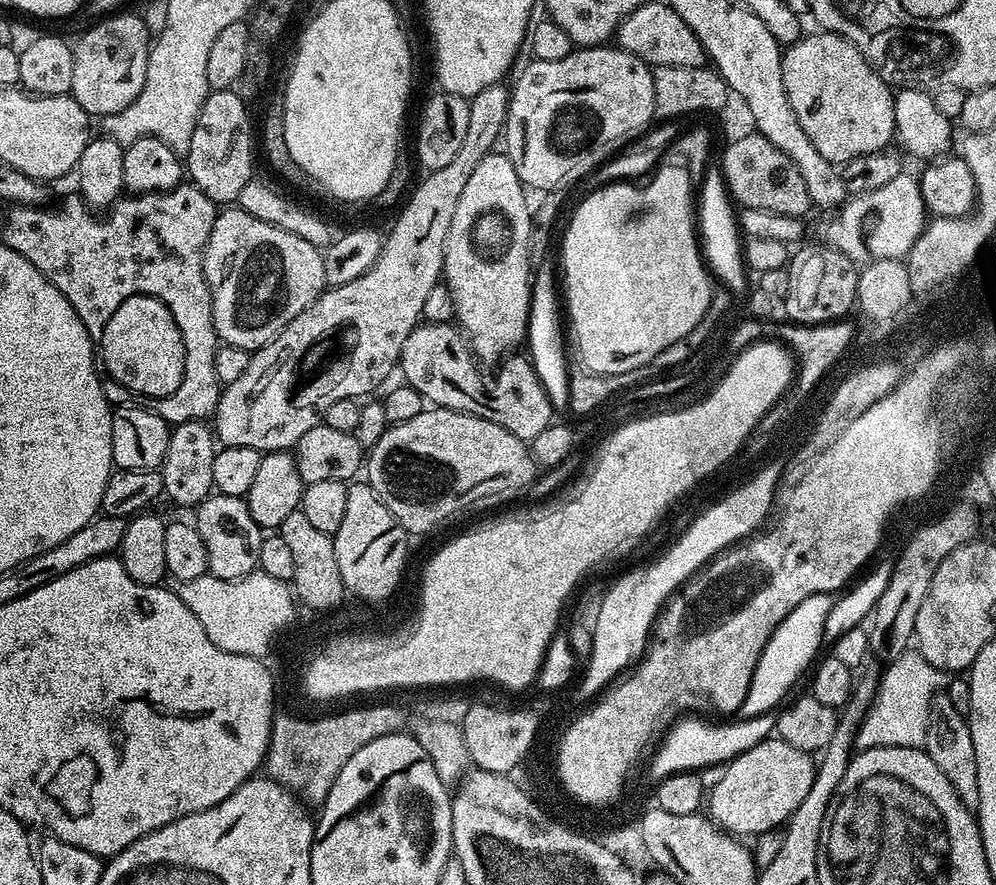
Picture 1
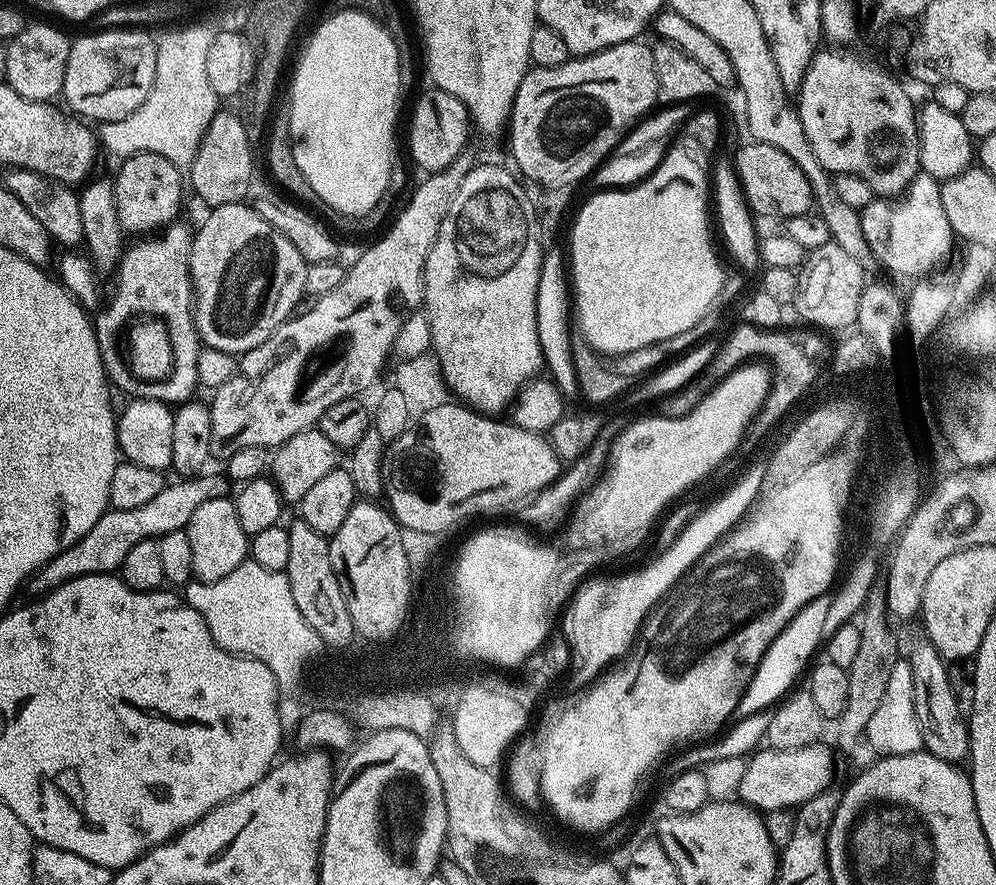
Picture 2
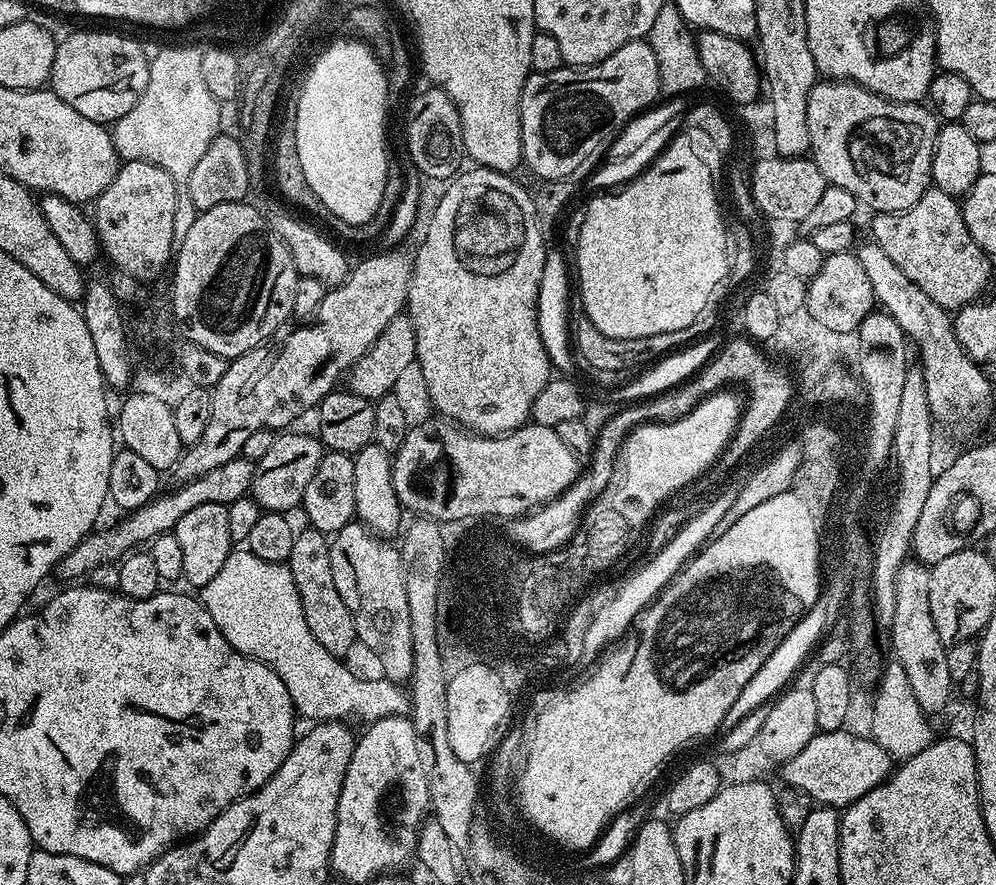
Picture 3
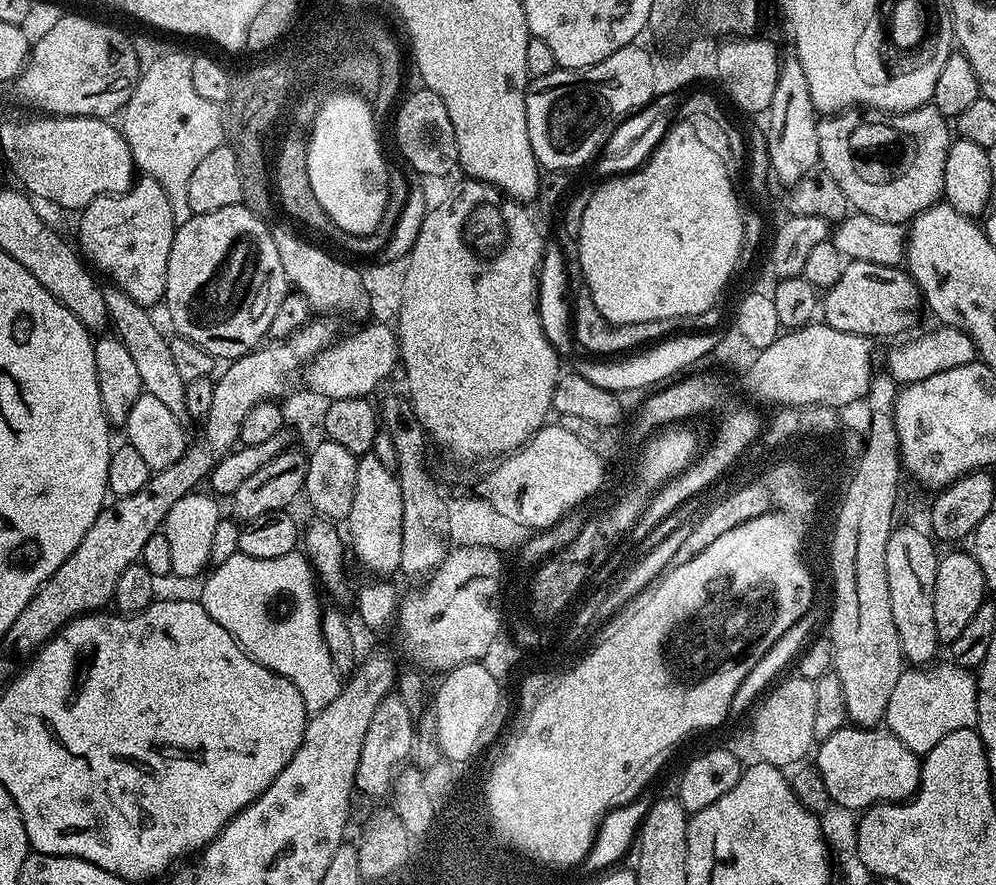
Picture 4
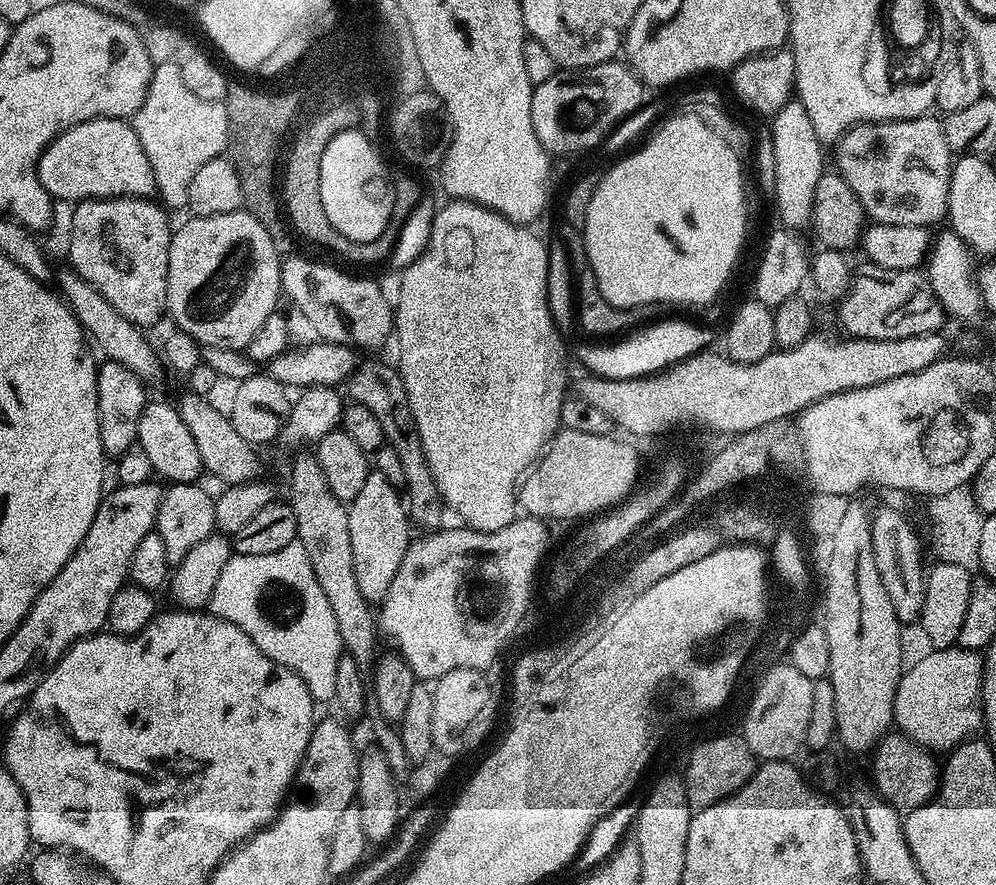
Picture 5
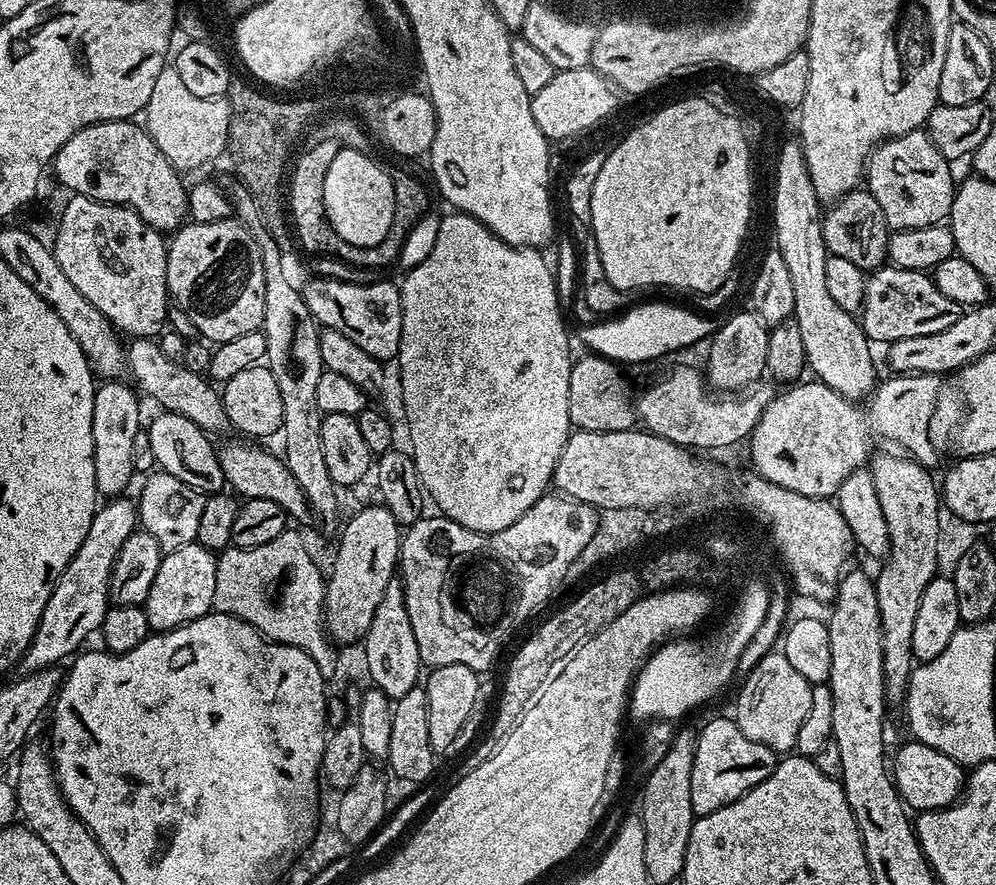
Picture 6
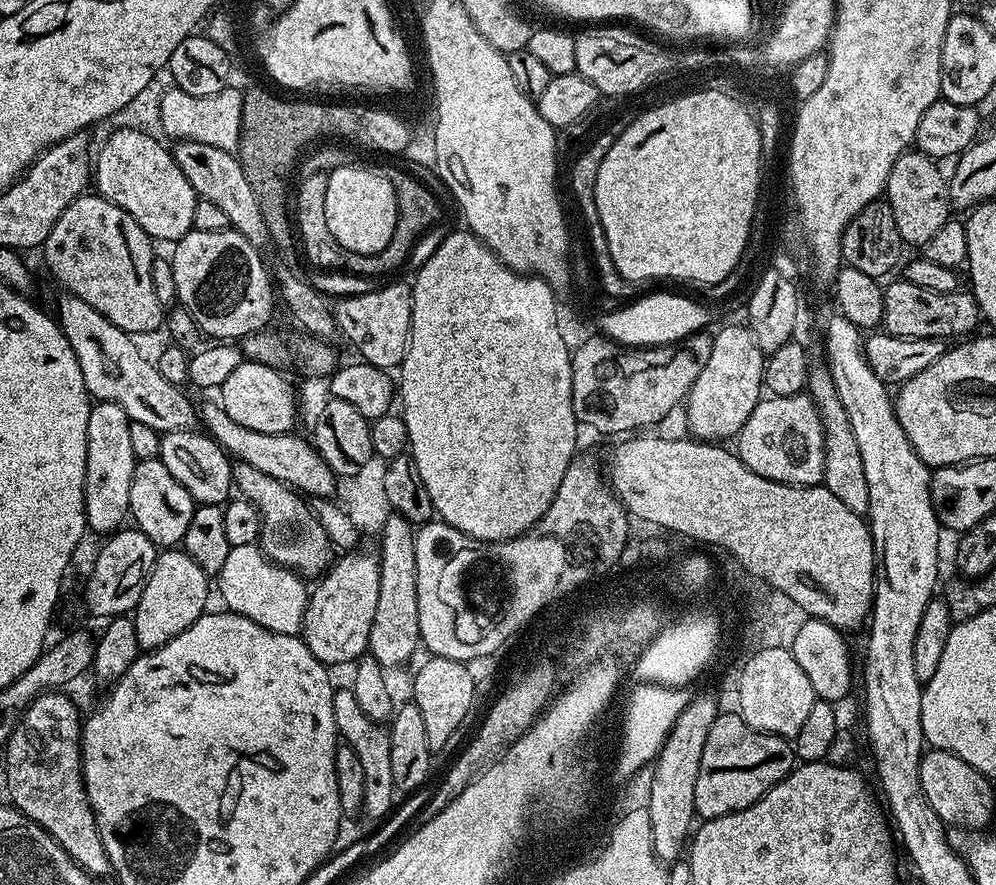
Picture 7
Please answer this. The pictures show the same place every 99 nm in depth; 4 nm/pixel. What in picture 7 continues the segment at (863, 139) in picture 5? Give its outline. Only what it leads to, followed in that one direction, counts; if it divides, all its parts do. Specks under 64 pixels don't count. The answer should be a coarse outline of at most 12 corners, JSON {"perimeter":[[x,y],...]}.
{"perimeter":[[901,154],[886,199],[905,245],[925,246],[950,219],[932,157]]}

